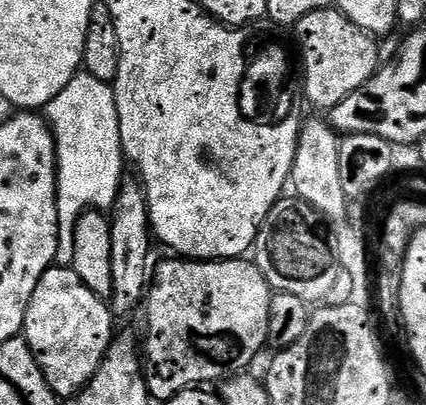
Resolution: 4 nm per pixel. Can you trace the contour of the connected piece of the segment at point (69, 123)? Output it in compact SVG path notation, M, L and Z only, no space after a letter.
M81 71L76 77L71 79L71 83L67 83L67 87L63 87L63 91L59 91L59 95L55 95L55 99L51 99L51 103L46 105L43 110L44 116L47 118L49 128L53 130L53 138L57 144L57 259L56 264L61 267L69 267L73 264L73 256L75 255L75 227L77 220L90 211L109 211L112 210L113 204L117 202L117 192L121 189L123 180L123 172L121 173L121 161L123 162L123 154L121 151L121 136L119 135L119 115L115 107L115 95L113 94L113 86L110 82L95 79L91 74Z

